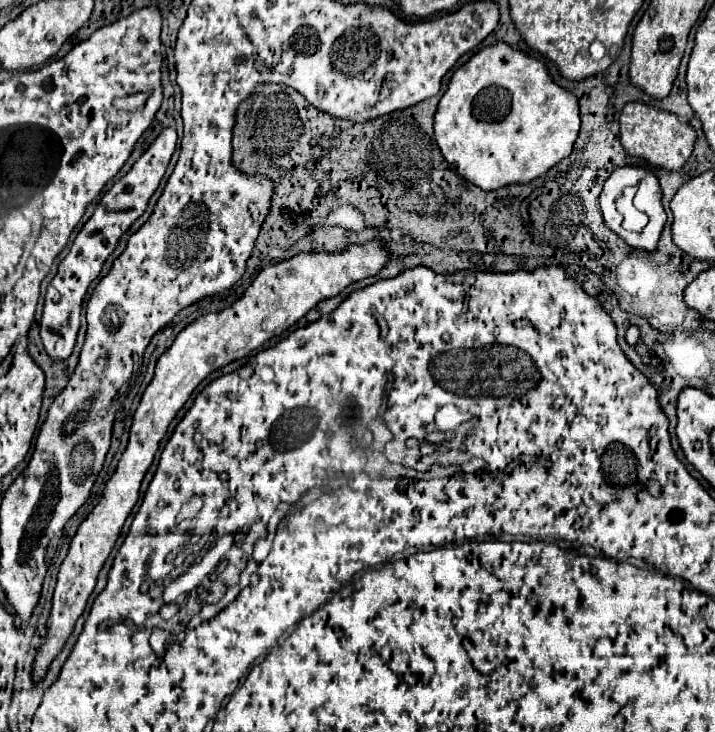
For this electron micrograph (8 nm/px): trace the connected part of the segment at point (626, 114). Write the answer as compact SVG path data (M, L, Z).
M632 102L632 104L626 104L626 108L620 114L620 142L626 154L644 158L652 166L658 166L670 172L680 170L692 154L694 140L696 140L696 132L688 124L682 124L678 116L674 116L672 112L656 110L642 102Z

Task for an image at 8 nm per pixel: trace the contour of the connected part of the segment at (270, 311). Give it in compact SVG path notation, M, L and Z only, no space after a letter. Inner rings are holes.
M378 240L368 242L366 246L350 246L348 250L334 252L334 254L320 254L320 252L298 254L286 262L264 268L256 276L252 286L244 292L244 296L238 298L230 308L218 314L206 314L194 320L176 336L174 344L156 362L154 378L144 390L140 406L134 414L128 448L122 454L116 466L116 472L108 480L104 488L104 496L94 506L90 516L78 526L78 532L70 542L68 556L64 558L60 566L58 584L52 598L52 612L48 620L50 636L36 656L34 678L42 678L46 674L48 664L56 658L66 638L70 636L78 616L84 612L86 602L96 586L96 578L106 558L110 556L130 510L138 502L142 478L146 470L150 468L154 454L158 452L158 444L164 438L176 412L186 404L194 388L210 372L220 370L222 366L248 356L254 348L258 348L266 340L288 330L318 302L340 294L340 290L344 290L348 284L356 280L378 274L378 270L386 264L386 260L388 260L388 252ZM280 310L286 312L286 318L278 314Z

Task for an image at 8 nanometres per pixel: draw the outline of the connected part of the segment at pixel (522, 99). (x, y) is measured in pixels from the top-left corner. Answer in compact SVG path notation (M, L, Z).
M508 44L486 46L460 66L454 72L434 116L434 138L448 166L458 176L472 180L472 184L486 192L510 184L530 184L544 176L552 166L570 156L572 142L578 138L578 128L580 116L576 96L554 84L544 62Z

